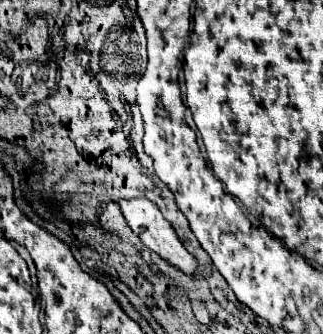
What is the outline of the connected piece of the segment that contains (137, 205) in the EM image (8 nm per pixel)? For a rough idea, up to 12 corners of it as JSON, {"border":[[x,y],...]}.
{"border":[[119,201],[127,225],[175,269],[197,261],[151,201]]}

